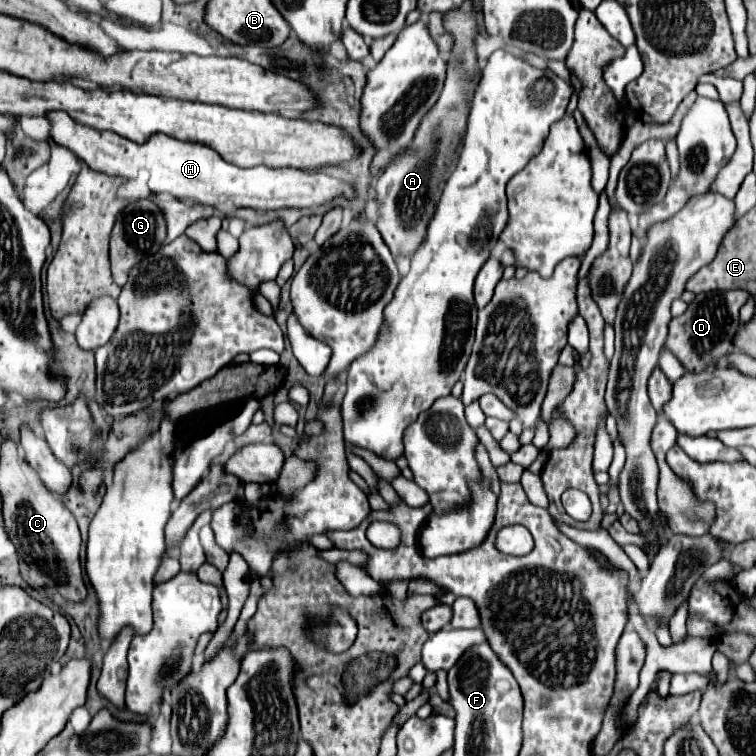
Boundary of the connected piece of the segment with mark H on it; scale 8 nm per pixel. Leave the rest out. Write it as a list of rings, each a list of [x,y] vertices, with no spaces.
[[[49,112],[51,120],[51,138],[75,152],[89,168],[105,172],[109,176],[139,178],[145,180],[149,190],[155,194],[167,192],[175,198],[195,198],[205,206],[219,208],[225,202],[235,206],[249,206],[255,210],[279,210],[287,206],[295,208],[315,208],[319,204],[331,202],[335,196],[353,198],[353,190],[339,178],[333,178],[325,172],[305,172],[299,168],[269,168],[253,166],[239,168],[231,162],[225,162],[213,148],[183,142],[169,138],[167,134],[153,134],[147,142],[137,144],[129,138],[123,138],[115,132],[87,128],[69,120],[67,112]]]

